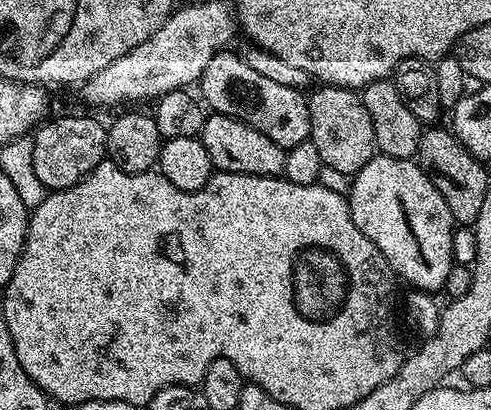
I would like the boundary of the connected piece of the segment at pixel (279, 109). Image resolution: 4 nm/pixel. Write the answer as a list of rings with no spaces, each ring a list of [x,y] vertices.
[[[219,51],[206,62],[200,78],[201,100],[213,112],[240,119],[248,123],[248,127],[256,127],[260,135],[268,135],[268,139],[272,139],[272,143],[281,149],[291,149],[296,147],[296,143],[307,140],[310,136],[307,94],[303,90],[283,87],[273,79],[267,79],[253,67],[248,67],[245,56],[238,54],[237,57],[230,52]]]

